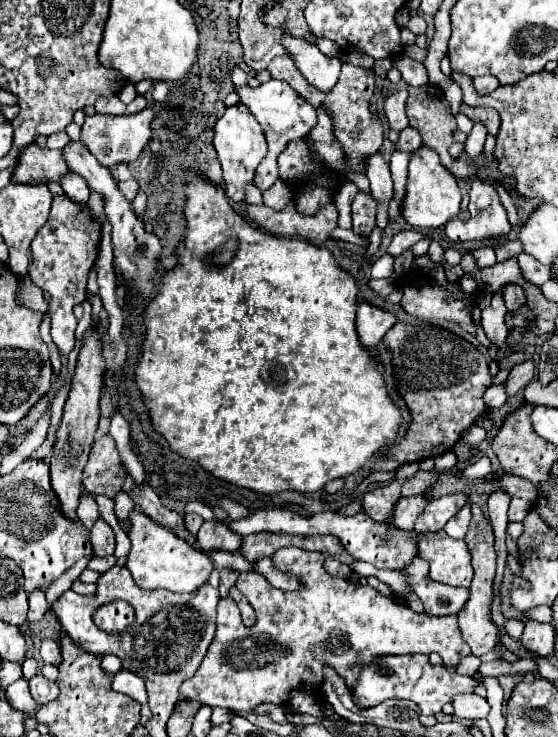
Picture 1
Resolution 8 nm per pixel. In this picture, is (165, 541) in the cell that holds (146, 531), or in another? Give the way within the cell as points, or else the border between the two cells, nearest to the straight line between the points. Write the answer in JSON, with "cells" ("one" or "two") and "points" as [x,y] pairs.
{"cells":"one","points":[[156,535]]}

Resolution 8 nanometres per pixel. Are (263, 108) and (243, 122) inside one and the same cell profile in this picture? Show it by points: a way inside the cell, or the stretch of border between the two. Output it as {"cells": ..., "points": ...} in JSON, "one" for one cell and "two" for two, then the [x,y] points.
{"cells":"two","points":[[240,103],[247,107],[247,110],[253,114],[264,130],[265,140],[267,141],[267,154]]}

